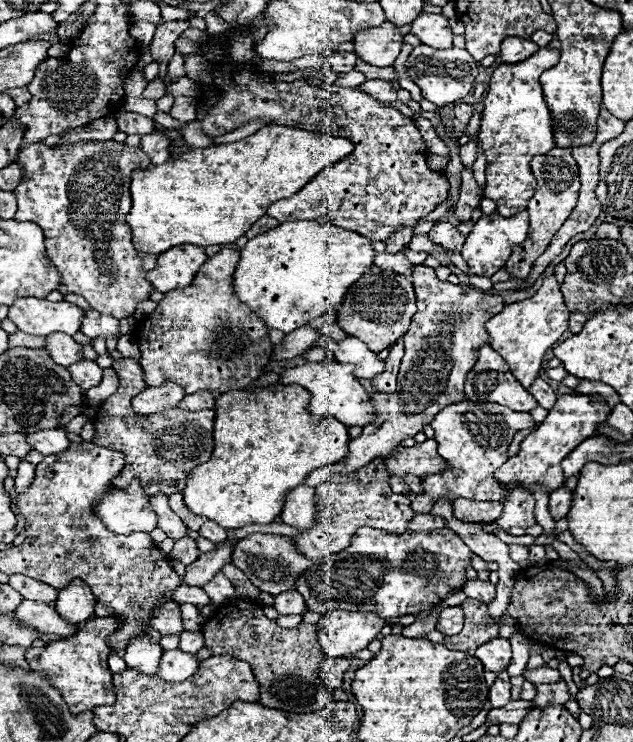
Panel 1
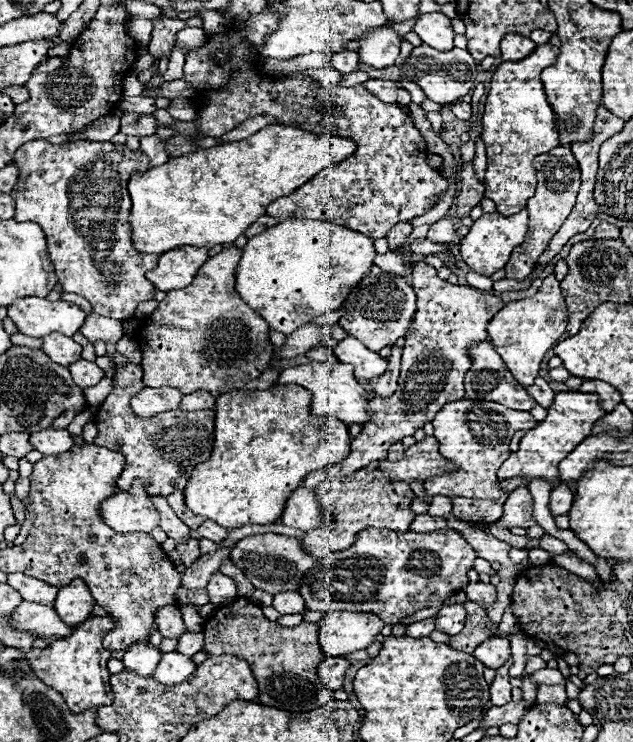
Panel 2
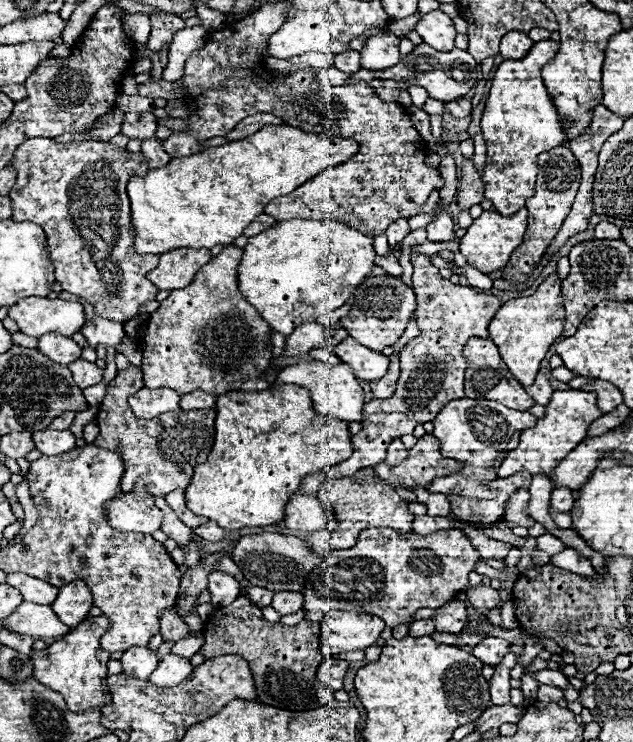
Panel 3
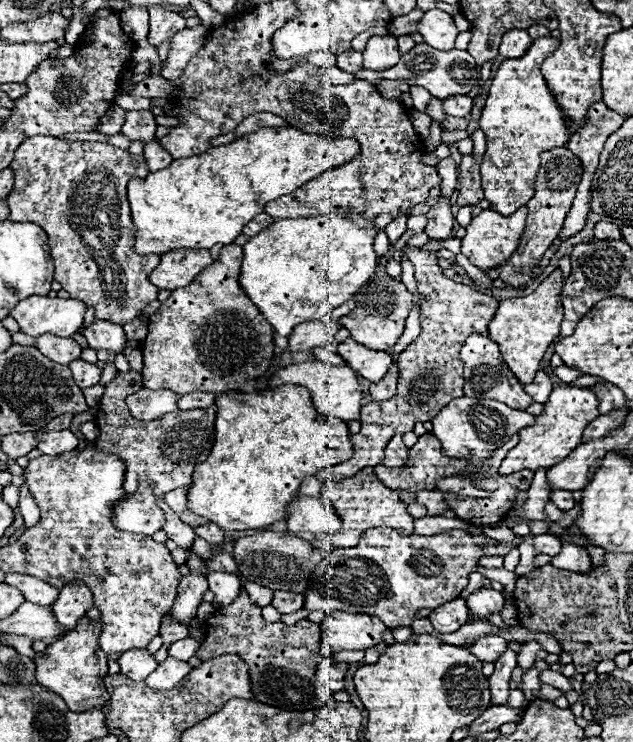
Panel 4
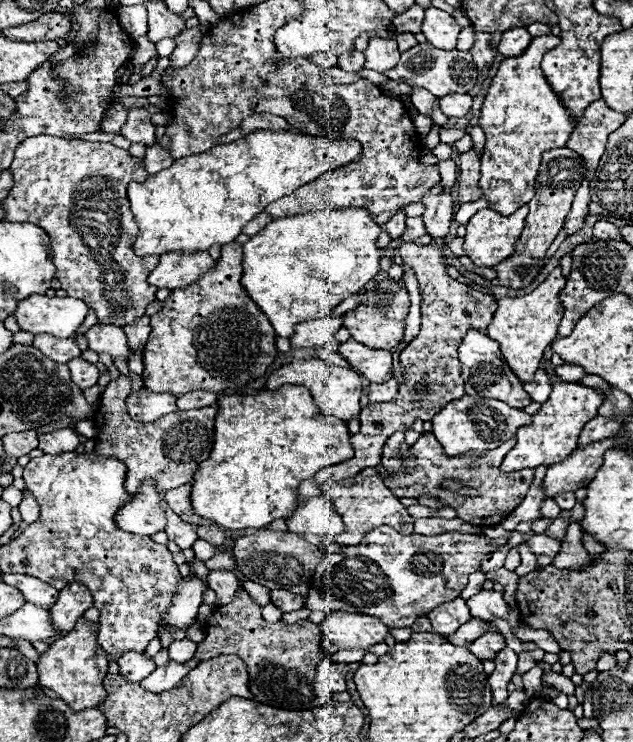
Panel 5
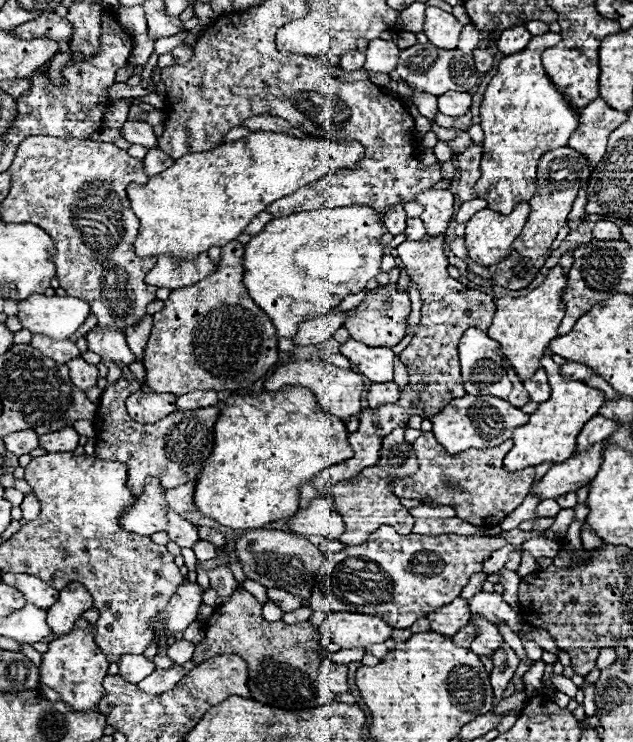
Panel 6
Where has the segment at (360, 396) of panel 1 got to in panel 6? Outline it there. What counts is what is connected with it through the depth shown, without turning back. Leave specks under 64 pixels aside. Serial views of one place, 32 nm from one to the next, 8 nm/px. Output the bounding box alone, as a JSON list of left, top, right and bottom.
[266,360,362,420]

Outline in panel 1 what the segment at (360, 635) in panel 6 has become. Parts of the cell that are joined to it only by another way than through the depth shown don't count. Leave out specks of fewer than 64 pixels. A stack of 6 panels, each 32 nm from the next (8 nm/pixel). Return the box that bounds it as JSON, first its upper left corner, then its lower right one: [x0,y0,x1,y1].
[318,610,384,658]

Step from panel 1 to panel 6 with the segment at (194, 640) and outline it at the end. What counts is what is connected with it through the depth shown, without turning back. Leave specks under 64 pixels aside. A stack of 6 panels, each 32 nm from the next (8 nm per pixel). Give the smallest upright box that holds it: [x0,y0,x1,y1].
[168,640,194,664]

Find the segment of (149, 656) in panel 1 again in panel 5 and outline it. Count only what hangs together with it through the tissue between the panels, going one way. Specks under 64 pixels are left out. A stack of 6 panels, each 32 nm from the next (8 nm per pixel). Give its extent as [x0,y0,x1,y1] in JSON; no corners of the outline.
[118,652,156,682]

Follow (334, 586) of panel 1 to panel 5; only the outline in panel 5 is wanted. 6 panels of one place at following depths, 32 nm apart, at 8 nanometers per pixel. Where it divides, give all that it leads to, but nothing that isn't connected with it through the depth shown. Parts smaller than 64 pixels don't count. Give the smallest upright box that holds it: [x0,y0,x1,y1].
[306,526,506,628]

